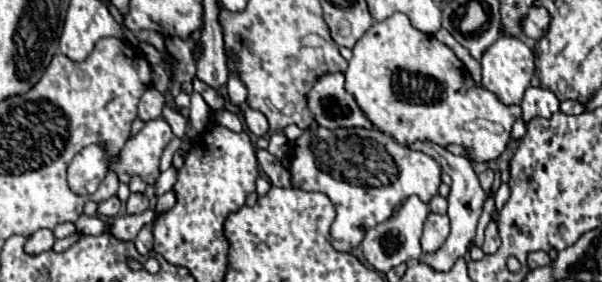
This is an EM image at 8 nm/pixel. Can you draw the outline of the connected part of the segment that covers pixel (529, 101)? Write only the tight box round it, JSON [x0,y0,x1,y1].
[522,87,560,123]

